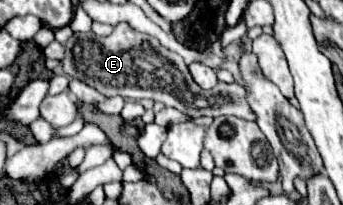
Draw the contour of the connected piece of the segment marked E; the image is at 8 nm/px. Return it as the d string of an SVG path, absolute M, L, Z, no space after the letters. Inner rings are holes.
M117 23L107 37L99 37L93 31L73 33L65 43L65 57L61 63L65 75L91 85L105 97L121 95L125 99L153 99L191 117L237 115L241 119L253 119L253 109L249 109L249 103L245 101L241 83L219 81L213 89L203 91L177 53L161 47L155 37L131 29L129 23Z

